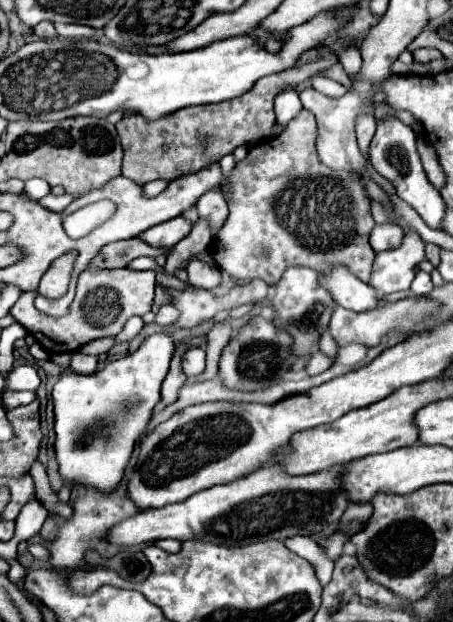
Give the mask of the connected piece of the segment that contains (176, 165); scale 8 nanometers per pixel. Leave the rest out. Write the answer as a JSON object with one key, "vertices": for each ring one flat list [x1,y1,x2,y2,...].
{"vertices":[[320,60,312,66,290,68,280,74,270,74,260,78,246,94,206,106,188,106,184,110,176,110,174,114,158,120,146,122,138,118,138,114,124,116,118,124,118,136,124,148,124,162,122,162,122,176,138,182,144,186,150,180,176,180,178,176,194,174,210,164,218,162,224,154,230,154,234,148,248,144,248,142,262,142,272,136,274,120,274,98,294,88,296,84,312,78,318,70,322,70]]}

